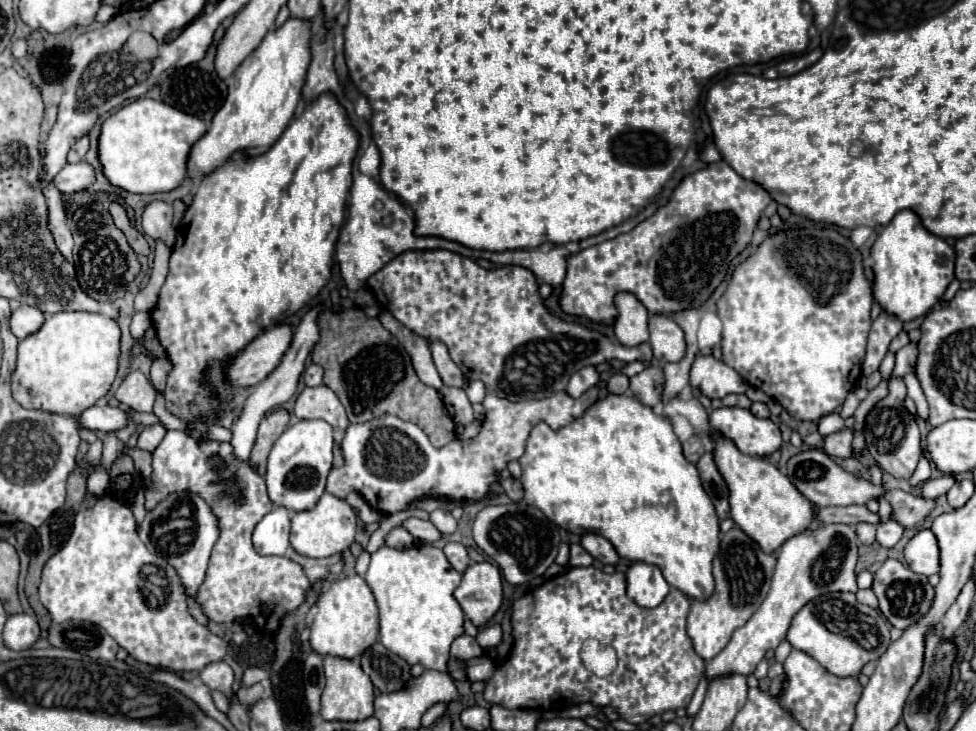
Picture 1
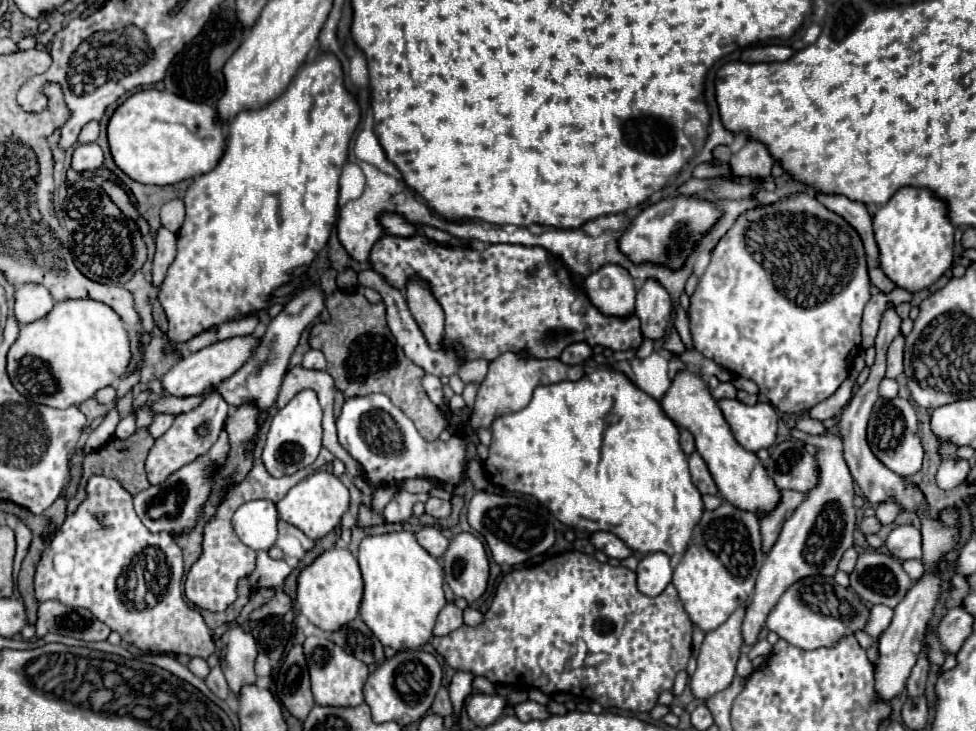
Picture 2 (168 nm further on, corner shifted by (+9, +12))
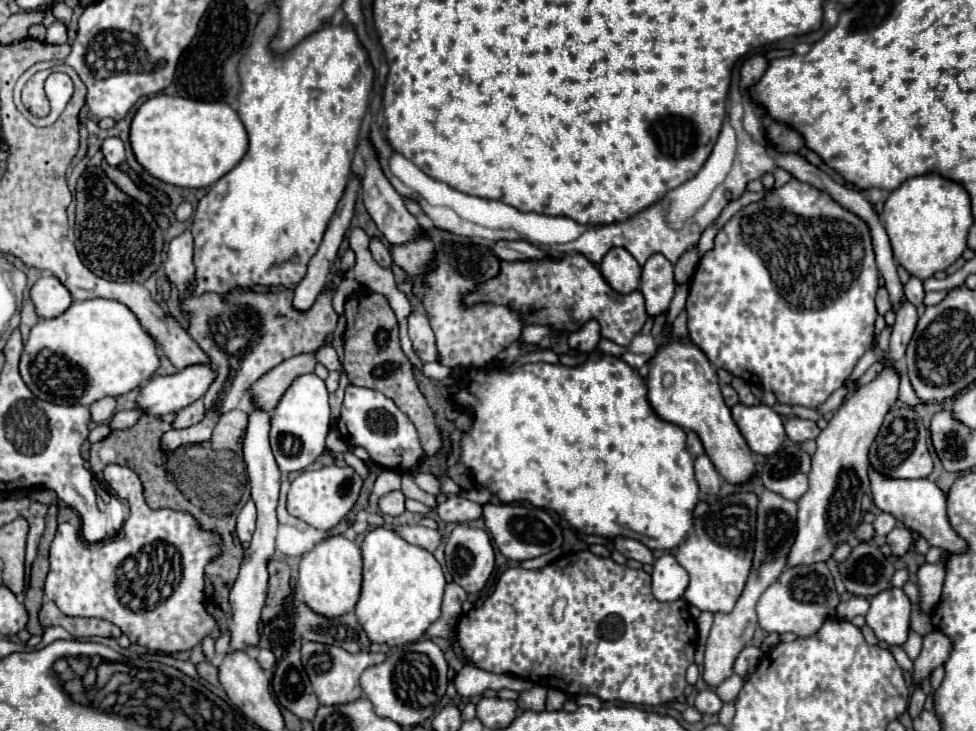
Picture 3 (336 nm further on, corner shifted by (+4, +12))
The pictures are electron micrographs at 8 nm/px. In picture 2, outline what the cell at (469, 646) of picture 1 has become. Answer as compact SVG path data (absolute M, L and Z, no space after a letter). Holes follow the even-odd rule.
M449 602L449 604L441 610L441 614L439 614L433 634L435 634L435 636L447 636L447 634L455 632L455 630L461 628L461 626L463 626L463 612L461 612L455 604Z

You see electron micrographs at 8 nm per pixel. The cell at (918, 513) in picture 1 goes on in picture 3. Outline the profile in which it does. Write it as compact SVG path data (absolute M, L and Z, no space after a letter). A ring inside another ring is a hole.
M882 512L882 514L876 516L876 520L872 522L872 526L874 526L874 530L876 530L878 536L886 536L896 526L896 520L894 520L894 516Z

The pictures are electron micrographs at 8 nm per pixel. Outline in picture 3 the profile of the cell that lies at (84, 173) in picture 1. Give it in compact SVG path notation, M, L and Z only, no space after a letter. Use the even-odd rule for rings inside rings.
M106 138L102 144L102 152L104 152L104 158L110 166L118 166L126 160L124 142L120 138Z

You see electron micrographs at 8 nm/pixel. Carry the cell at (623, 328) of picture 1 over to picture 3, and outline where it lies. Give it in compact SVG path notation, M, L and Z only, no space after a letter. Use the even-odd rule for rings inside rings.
M610 248L602 258L600 272L616 292L632 292L638 288L640 264L626 248Z

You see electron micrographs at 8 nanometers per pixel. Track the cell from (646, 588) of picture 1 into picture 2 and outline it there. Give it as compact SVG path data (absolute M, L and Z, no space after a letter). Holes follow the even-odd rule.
M663 552L647 554L637 566L637 588L645 596L657 596L671 582L673 570L669 556Z

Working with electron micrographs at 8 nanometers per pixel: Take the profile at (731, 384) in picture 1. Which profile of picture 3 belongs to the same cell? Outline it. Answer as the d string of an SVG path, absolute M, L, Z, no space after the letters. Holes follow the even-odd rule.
M686 250L682 256L680 256L680 260L676 262L676 270L674 270L674 274L676 274L676 282L688 282L690 278L692 278L692 274L694 274L694 268L696 268L696 264L698 264L698 254L694 252L694 250Z

